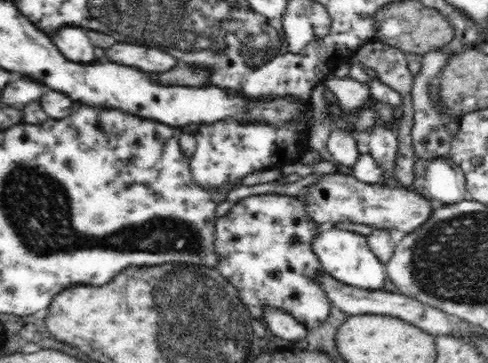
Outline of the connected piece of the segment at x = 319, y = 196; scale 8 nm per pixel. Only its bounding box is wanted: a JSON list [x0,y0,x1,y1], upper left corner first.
[303,173,434,235]

